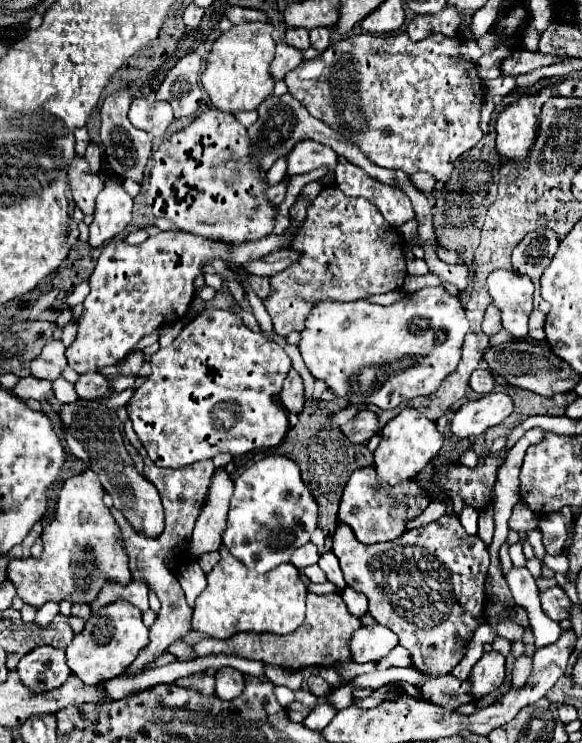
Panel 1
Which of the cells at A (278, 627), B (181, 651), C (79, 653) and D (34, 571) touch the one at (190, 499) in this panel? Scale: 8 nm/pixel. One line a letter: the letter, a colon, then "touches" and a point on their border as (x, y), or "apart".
A: touches (190, 619)
B: touches (172, 643)
C: touches (140, 651)
D: touches (121, 541)

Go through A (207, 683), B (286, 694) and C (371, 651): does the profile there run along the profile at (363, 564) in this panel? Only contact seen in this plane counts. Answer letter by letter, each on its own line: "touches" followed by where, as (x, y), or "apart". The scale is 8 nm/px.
A: apart
B: apart
C: touches (390, 630)

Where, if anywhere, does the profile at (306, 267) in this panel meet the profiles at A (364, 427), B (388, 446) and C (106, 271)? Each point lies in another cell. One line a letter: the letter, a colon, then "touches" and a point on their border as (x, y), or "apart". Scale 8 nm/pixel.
A: apart
B: apart
C: touches (296, 237)

